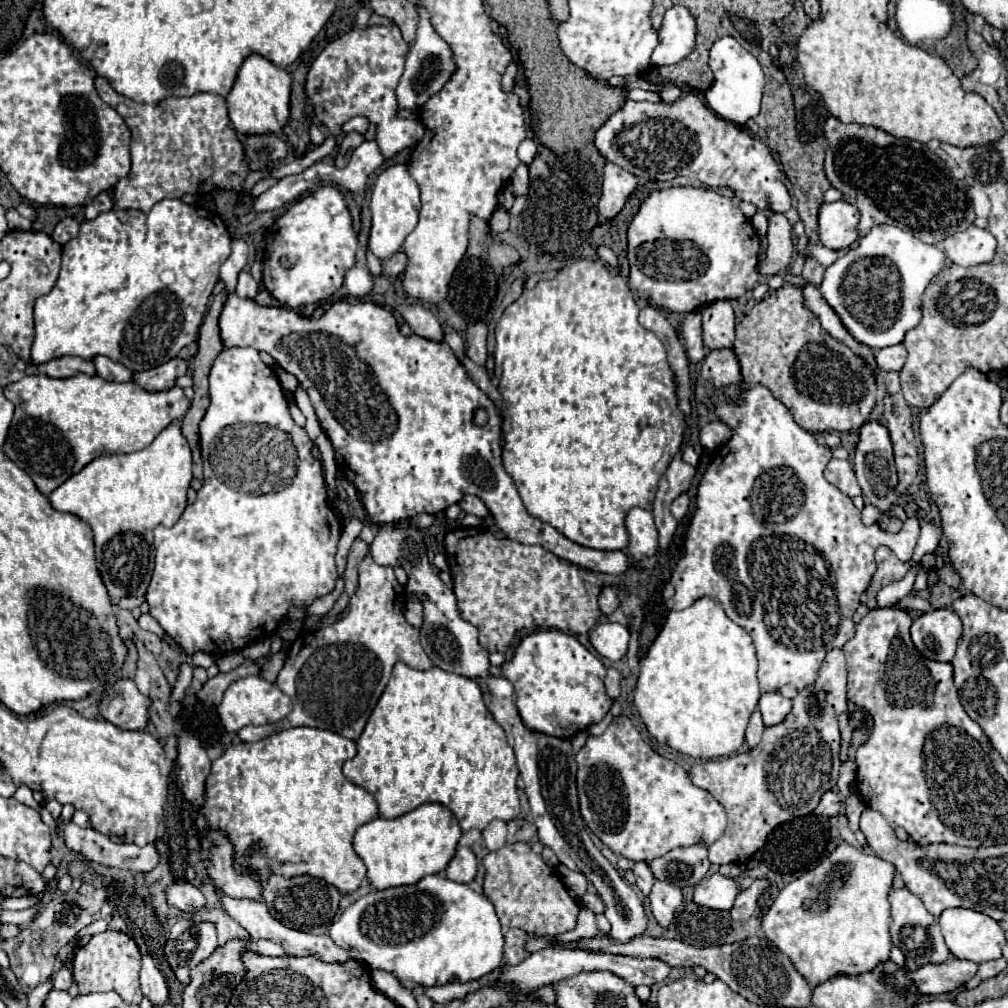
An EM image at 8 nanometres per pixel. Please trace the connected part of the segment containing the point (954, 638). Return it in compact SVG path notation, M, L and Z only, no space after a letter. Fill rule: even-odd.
M934 609L920 615L912 627L916 649L934 661L952 661L956 643L962 635L962 621L952 609Z

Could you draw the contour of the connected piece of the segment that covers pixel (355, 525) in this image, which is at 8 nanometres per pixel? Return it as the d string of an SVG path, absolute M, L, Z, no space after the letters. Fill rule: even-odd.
M352 517L350 522L344 527L339 547L335 555L336 569L338 576L341 576L347 564L347 557L353 541L359 536L363 523L356 517Z

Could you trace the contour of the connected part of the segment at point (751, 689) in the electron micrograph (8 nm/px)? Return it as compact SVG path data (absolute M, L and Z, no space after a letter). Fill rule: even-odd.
M702 597L682 611L672 611L664 629L652 643L640 663L640 675L634 691L634 705L652 737L670 745L674 751L694 759L714 759L738 751L744 743L744 731L758 705L758 661L750 635L730 621L714 597Z

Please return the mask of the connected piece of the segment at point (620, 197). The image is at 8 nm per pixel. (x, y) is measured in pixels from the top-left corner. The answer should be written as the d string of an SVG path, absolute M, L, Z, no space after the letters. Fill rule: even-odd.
M606 163L604 167L604 189L602 189L602 197L598 203L598 213L602 217L616 217L620 213L620 209L624 207L626 199L630 197L630 193L636 189L638 177L628 173L626 169L614 165L614 163Z

